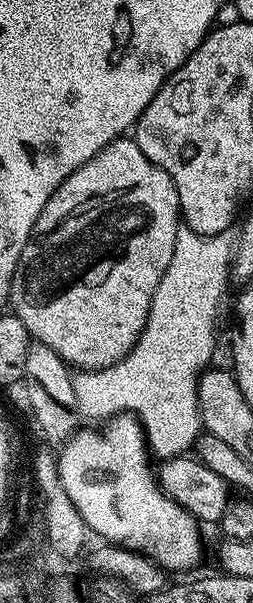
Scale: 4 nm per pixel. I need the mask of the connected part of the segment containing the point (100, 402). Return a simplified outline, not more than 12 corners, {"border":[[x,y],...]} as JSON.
{"border":[[180,227],[139,341],[74,374],[83,417],[134,415],[159,459],[201,436],[197,387],[233,241]]}

